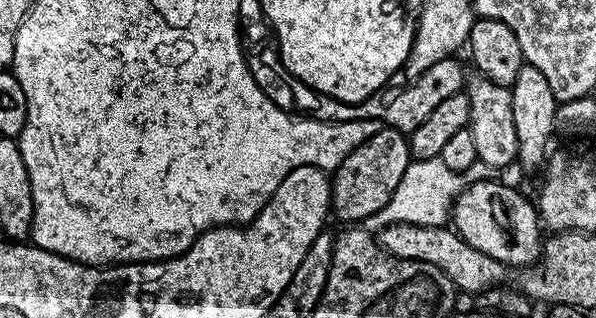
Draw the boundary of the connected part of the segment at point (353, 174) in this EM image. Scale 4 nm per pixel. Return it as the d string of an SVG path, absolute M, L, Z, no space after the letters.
M382 128L362 144L358 144L342 160L342 164L331 175L331 213L336 214L344 224L360 224L374 216L378 208L386 208L386 200L394 196L394 188L402 180L410 161L410 151L406 135L398 129Z

